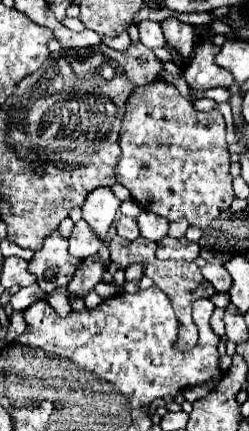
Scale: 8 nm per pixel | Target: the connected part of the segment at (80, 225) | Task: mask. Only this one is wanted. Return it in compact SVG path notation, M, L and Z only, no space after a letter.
M85 219L77 221L71 231L71 237L69 237L69 253L73 253L75 257L81 257L81 259L87 259L87 257L97 255L97 251L101 247L103 247L103 241L91 229L91 225Z

